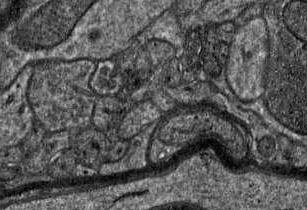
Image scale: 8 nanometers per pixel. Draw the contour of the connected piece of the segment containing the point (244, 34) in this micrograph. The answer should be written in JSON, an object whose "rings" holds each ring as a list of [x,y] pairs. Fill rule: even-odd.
{"rings":[[[263,17],[251,18],[243,26],[236,27],[229,44],[229,55],[225,67],[228,85],[241,101],[250,102],[263,96],[266,88],[267,60],[268,32]]]}

